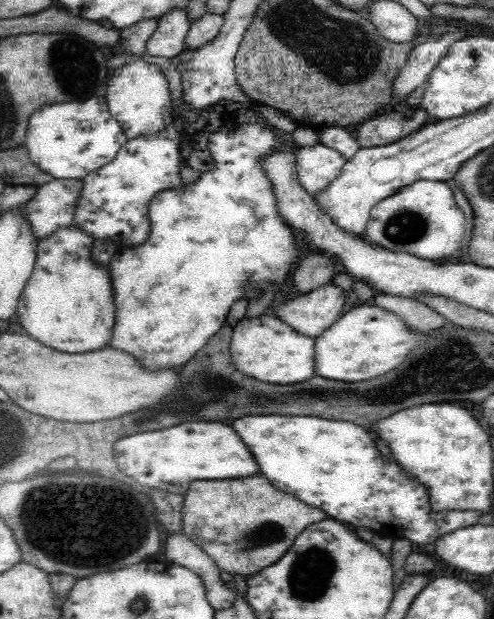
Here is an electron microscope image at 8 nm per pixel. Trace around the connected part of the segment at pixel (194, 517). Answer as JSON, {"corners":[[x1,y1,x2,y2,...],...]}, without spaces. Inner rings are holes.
{"corners":[[259,474,253,478,243,478,243,480,197,480,189,486,189,492,185,494,185,504,183,504,183,534,193,540,203,552,207,552,215,564,221,568,221,572,237,574,237,576,253,576,261,572,263,568,271,566,279,556,287,552,287,548,293,544,293,540,309,526,319,520,325,520,325,512,319,508,311,508,303,504,301,500,279,492,271,482]]}

